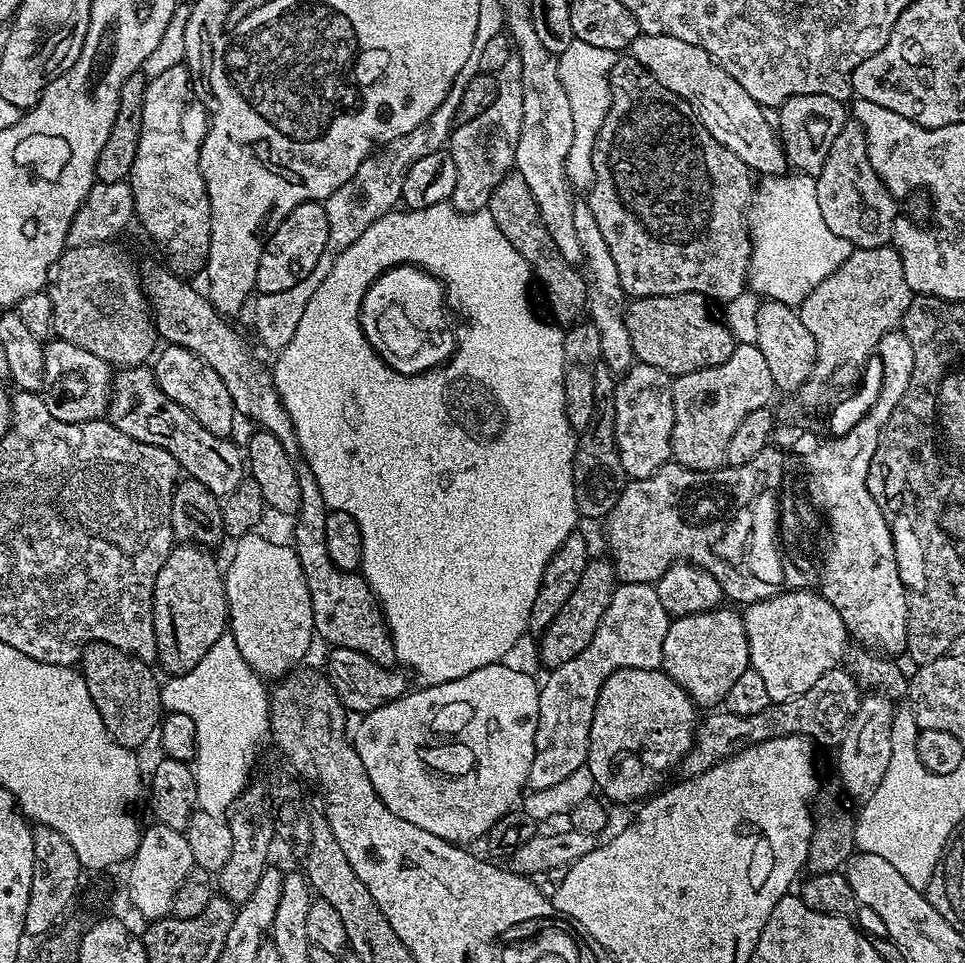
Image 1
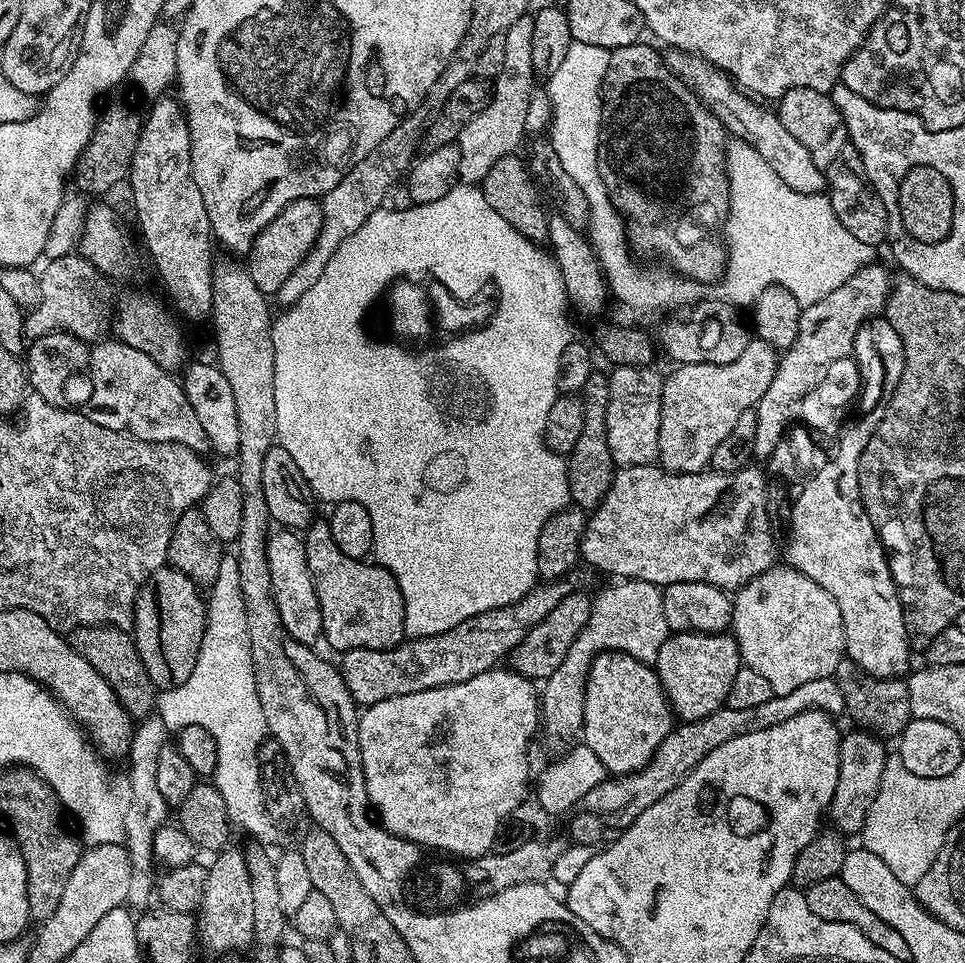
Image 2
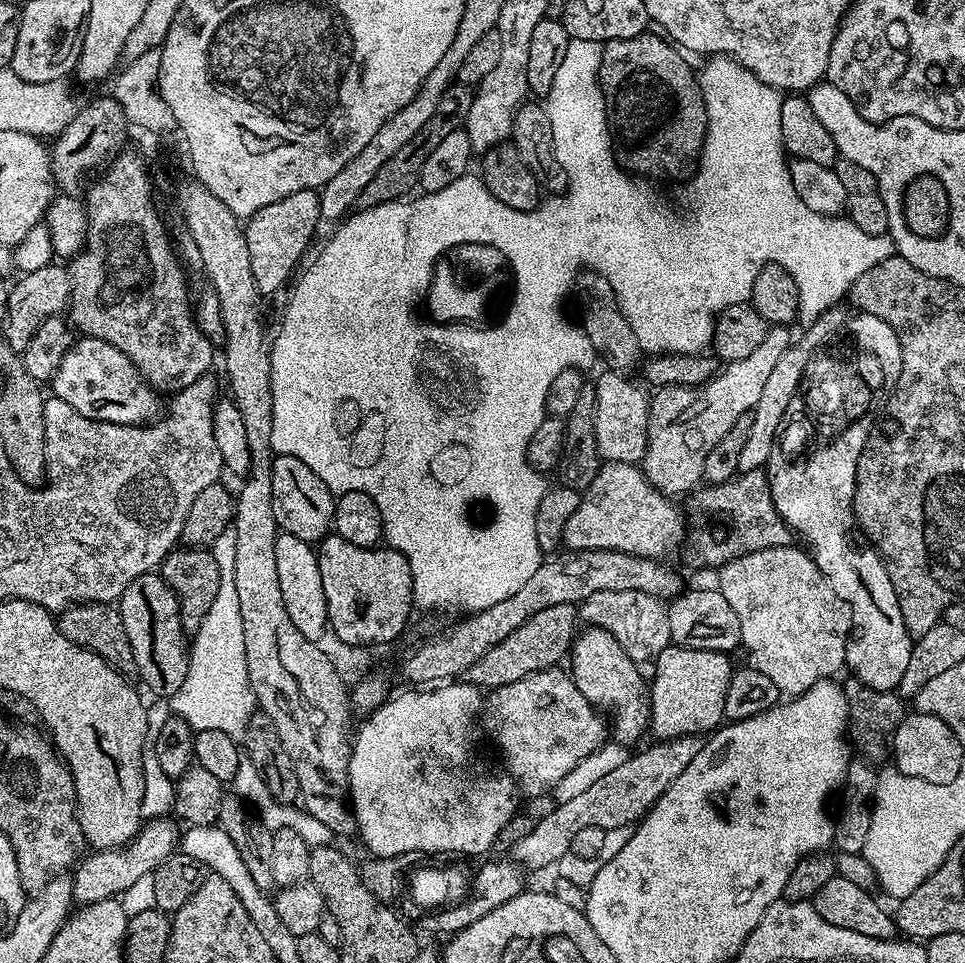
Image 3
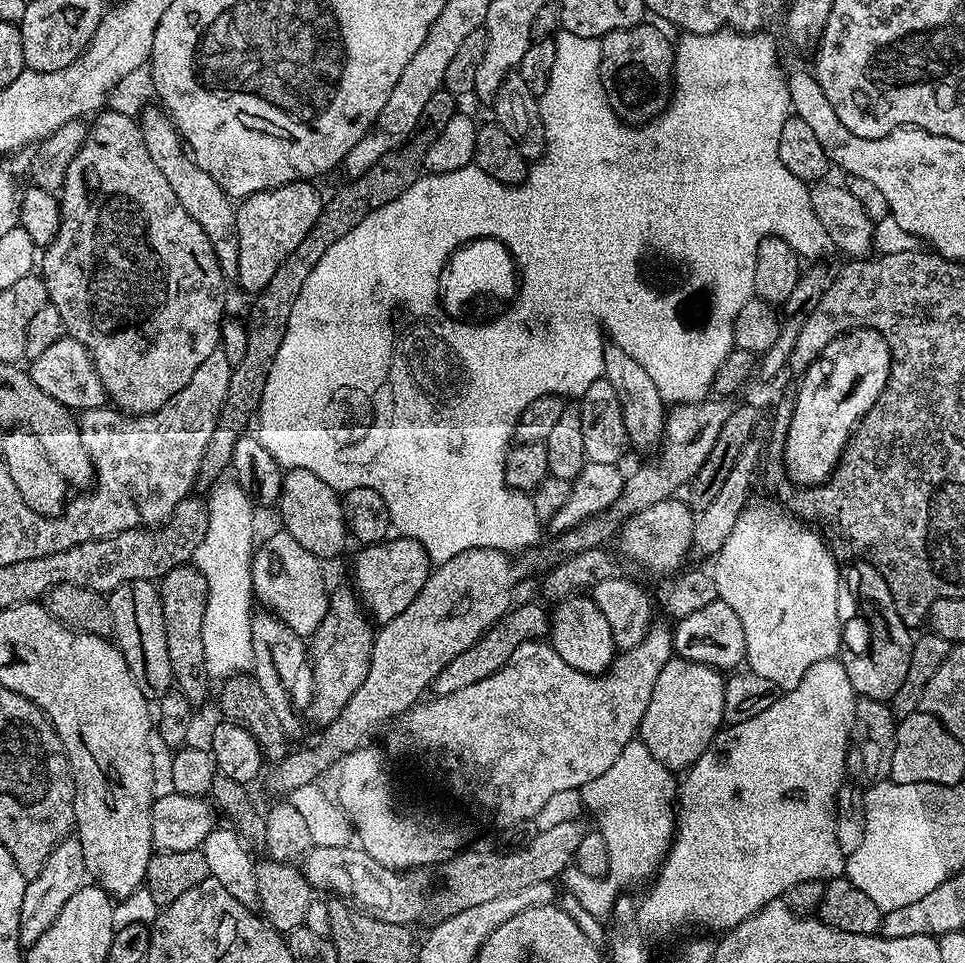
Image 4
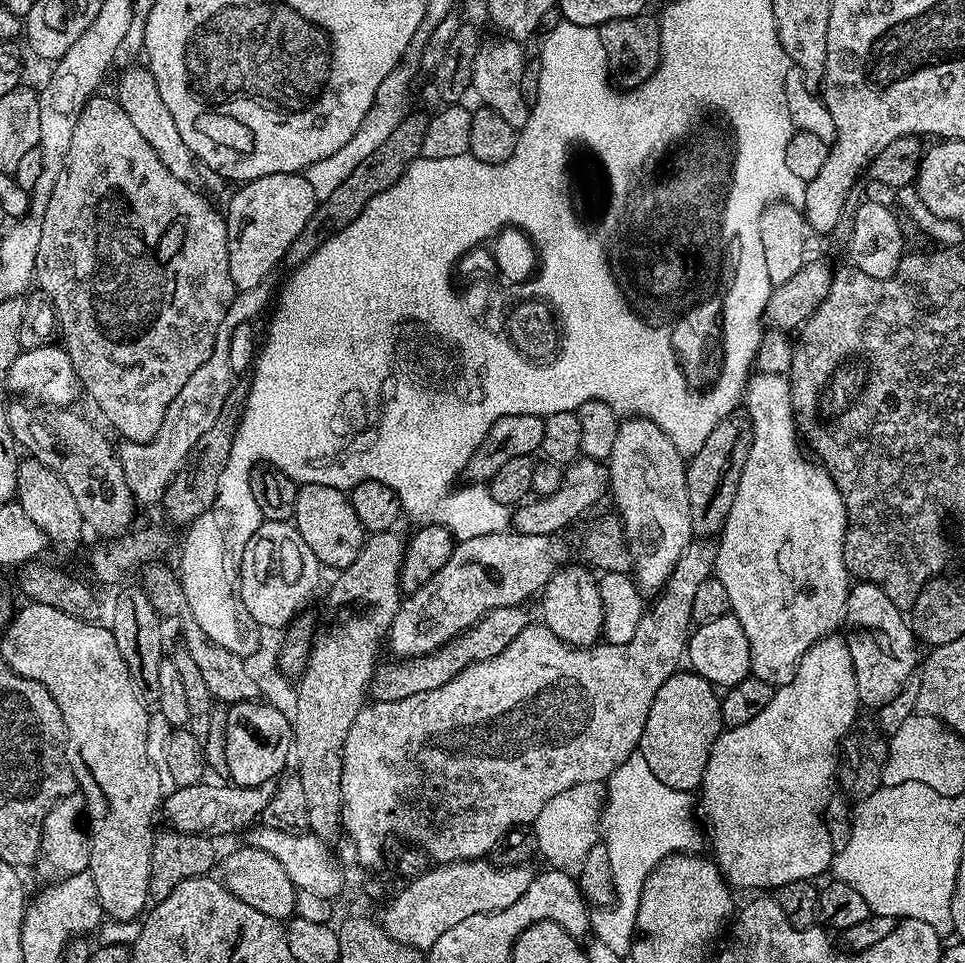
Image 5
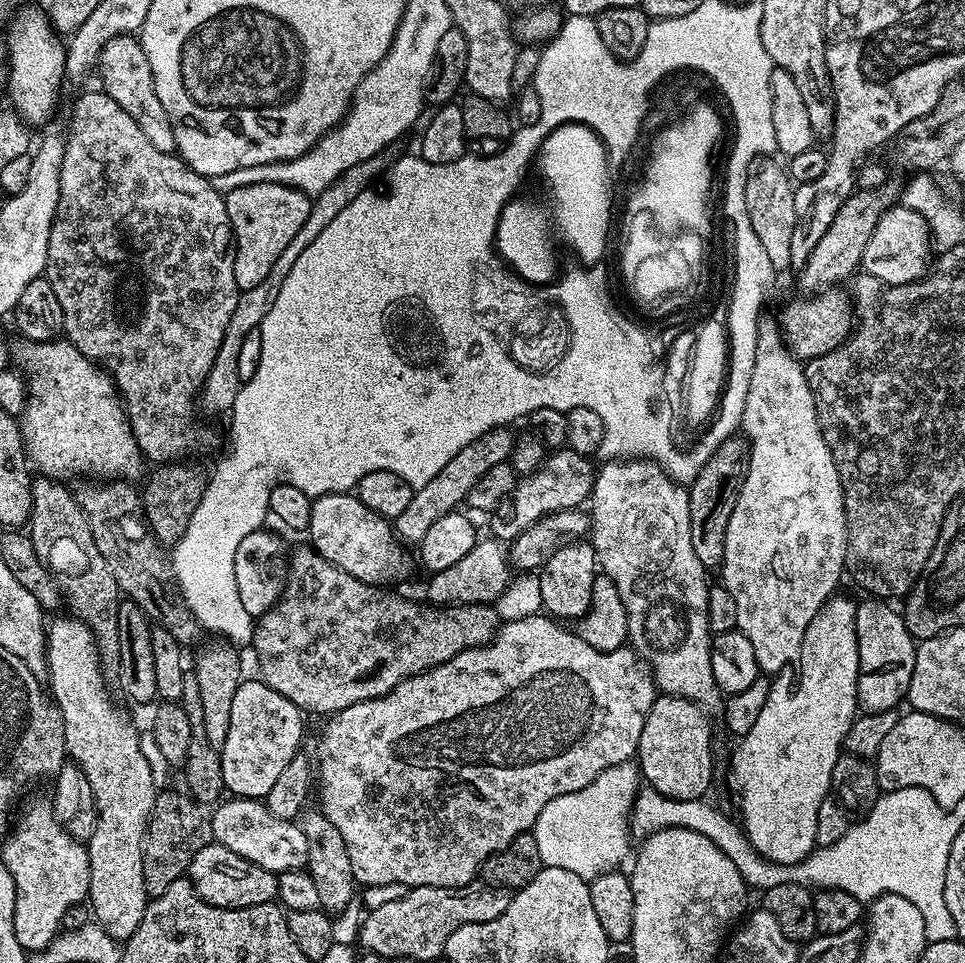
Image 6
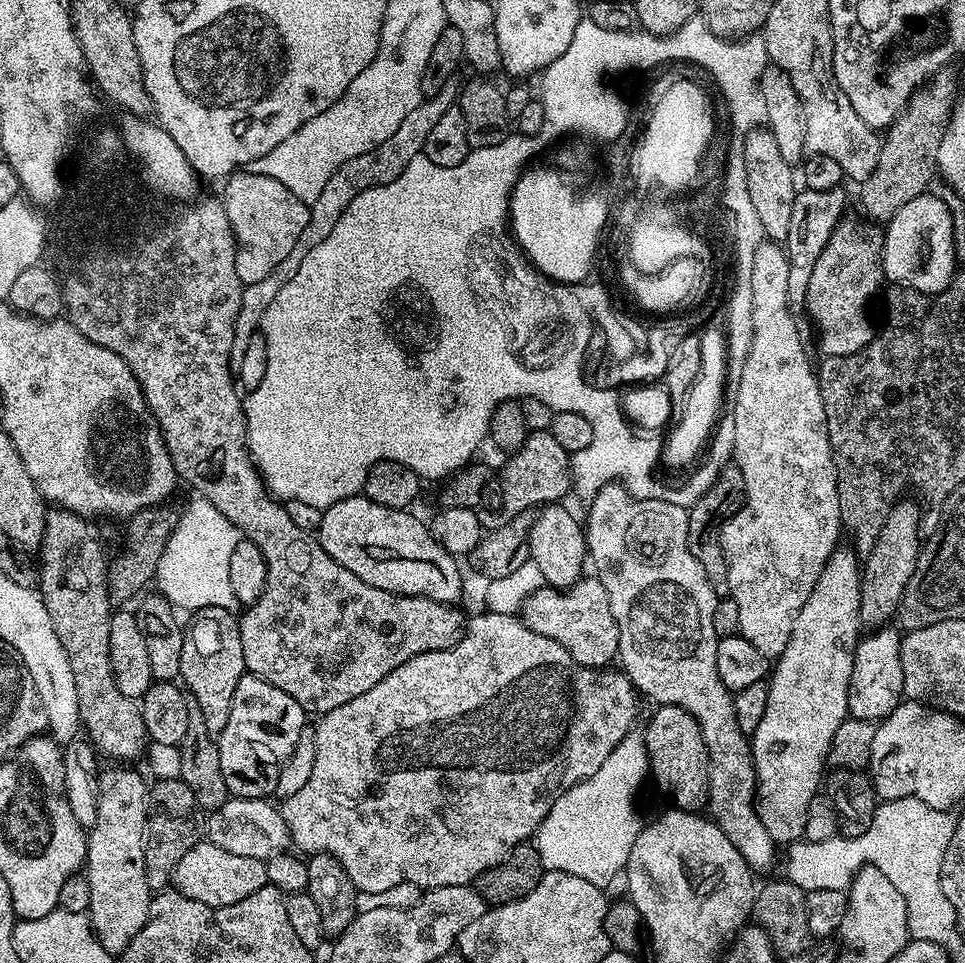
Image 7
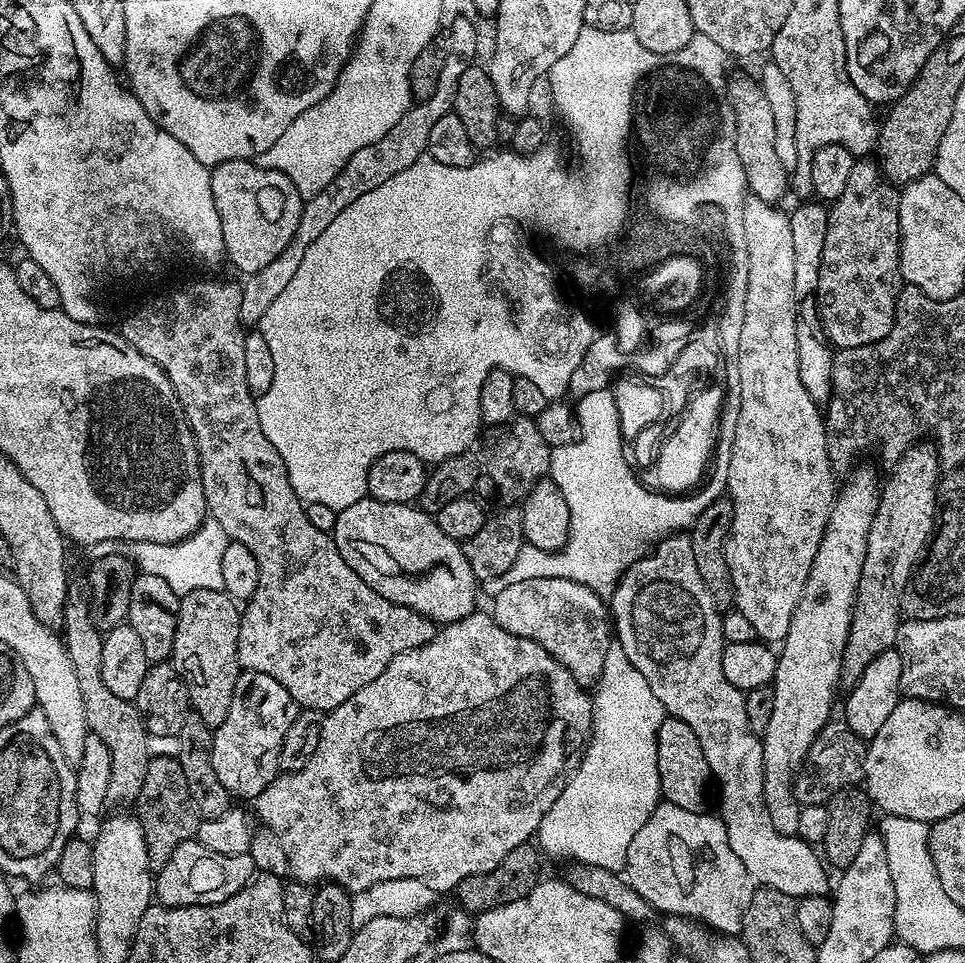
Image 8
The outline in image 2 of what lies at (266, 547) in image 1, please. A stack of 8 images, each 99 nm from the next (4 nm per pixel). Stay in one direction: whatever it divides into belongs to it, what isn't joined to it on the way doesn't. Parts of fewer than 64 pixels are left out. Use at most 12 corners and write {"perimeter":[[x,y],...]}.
{"perimeter":[[295,531],[268,538],[272,597],[282,626],[312,646],[322,610],[304,541]]}

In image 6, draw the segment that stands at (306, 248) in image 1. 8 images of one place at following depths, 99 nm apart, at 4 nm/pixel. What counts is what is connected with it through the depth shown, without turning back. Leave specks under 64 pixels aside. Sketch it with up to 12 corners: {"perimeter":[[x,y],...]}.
{"perimeter":[[284,184],[224,197],[241,292],[270,274],[312,200]]}

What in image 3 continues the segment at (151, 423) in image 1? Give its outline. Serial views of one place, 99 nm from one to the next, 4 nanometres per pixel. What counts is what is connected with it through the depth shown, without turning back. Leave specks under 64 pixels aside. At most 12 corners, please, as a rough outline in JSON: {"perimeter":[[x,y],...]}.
{"perimeter":[[73,339],[51,395],[98,422],[143,426],[161,397],[116,346]]}

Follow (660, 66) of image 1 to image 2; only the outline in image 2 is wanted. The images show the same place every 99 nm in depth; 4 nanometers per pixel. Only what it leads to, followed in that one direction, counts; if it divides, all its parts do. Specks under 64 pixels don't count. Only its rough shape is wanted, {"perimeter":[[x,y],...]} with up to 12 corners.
{"perimeter":[[693,52],[668,69],[733,137],[802,194],[826,188],[825,169],[779,115]]}

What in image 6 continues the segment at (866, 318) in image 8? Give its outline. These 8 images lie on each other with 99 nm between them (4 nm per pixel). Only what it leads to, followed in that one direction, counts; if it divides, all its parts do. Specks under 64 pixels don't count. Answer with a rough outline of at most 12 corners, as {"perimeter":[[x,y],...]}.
{"perimeter":[[826,288],[784,308],[778,323],[801,362],[852,334],[847,291]]}

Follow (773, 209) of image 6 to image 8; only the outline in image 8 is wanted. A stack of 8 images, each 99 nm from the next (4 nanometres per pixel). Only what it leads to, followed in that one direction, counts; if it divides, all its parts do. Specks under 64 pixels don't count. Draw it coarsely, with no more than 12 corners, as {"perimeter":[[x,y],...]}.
{"perimeter":[[753,77],[726,84],[730,143],[747,191],[779,205],[790,172],[774,150],[774,114]]}

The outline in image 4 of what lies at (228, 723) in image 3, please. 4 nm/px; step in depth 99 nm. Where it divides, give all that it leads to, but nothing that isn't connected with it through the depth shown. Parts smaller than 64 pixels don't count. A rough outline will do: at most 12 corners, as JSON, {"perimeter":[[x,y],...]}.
{"perimeter":[[217,483],[194,566],[209,677],[253,667],[252,524]]}

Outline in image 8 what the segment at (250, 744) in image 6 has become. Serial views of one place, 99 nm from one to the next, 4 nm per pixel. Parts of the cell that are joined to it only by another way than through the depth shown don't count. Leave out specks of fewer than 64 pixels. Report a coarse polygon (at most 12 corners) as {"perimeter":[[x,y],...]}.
{"perimeter":[[241,671],[212,733],[218,782],[255,801],[281,771],[298,706]]}

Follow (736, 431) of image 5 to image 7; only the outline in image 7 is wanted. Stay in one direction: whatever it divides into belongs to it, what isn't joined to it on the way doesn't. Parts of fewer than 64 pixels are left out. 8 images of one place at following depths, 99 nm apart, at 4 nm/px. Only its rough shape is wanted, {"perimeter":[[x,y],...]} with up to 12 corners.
{"perimeter":[[729,462],[688,509],[690,554],[728,596],[722,526],[744,504],[742,470]]}

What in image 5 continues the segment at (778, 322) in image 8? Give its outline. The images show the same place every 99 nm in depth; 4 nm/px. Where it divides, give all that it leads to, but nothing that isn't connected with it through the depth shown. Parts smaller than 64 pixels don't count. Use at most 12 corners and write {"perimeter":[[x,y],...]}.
{"perimeter":[[787,375],[754,438],[714,574],[751,675],[789,684],[846,616],[848,515],[800,453]]}

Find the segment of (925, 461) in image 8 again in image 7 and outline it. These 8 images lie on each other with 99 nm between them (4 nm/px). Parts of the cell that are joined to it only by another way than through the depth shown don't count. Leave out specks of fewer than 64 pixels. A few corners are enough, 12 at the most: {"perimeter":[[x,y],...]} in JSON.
{"perimeter":[[890,510],[860,574],[861,625],[895,617],[918,571],[920,516]]}

